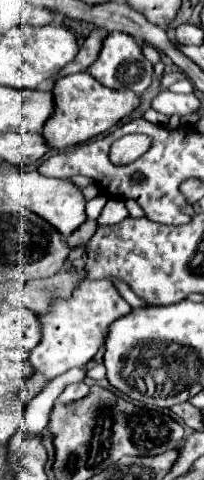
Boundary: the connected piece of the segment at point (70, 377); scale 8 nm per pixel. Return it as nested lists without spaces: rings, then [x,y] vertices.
[[[73,368],[65,374],[49,380],[24,412],[25,433],[37,435],[42,432],[48,424],[49,413],[63,388],[69,386],[71,382],[81,382],[83,378],[85,378],[85,370]]]

